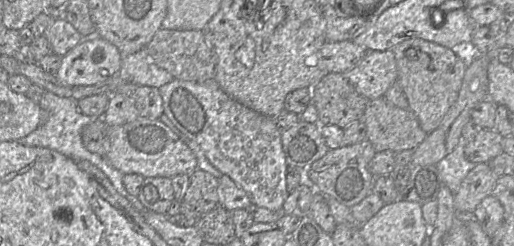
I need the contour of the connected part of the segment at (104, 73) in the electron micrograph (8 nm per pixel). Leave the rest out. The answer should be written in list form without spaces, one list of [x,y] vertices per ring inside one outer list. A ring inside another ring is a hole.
[[[94,35],[83,38],[62,57],[54,76],[65,86],[92,86],[117,74],[122,58],[115,45]]]

